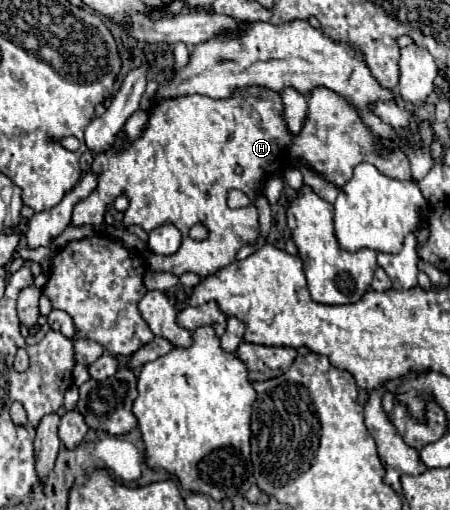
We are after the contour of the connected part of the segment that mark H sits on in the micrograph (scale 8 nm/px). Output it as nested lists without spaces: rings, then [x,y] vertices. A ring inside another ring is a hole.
[[[250,86],[246,90],[236,90],[230,98],[224,98],[224,100],[212,100],[212,98],[200,96],[200,94],[184,96],[178,100],[164,100],[148,112],[146,128],[142,130],[142,134],[136,140],[126,140],[124,132],[120,132],[116,142],[112,144],[112,148],[96,154],[92,172],[98,176],[98,188],[90,196],[86,196],[86,200],[80,200],[74,206],[72,226],[84,226],[84,224],[98,226],[100,214],[106,212],[106,206],[112,204],[118,196],[126,196],[130,200],[130,206],[124,212],[122,221],[124,226],[140,226],[142,230],[150,232],[156,226],[170,222],[170,224],[178,226],[182,232],[182,246],[178,248],[178,252],[172,256],[157,255],[156,268],[152,266],[150,270],[170,272],[174,276],[180,276],[184,272],[194,272],[198,276],[210,276],[210,274],[216,274],[218,270],[226,268],[228,264],[232,264],[236,260],[238,250],[242,246],[256,244],[258,236],[260,236],[258,208],[254,204],[236,208],[236,210],[230,210],[226,206],[226,198],[232,188],[242,190],[254,202],[254,198],[260,190],[262,178],[266,180],[268,176],[276,176],[278,172],[284,172],[284,168],[288,168],[288,166],[292,168],[298,162],[314,168],[314,172],[318,172],[326,182],[334,184],[336,188],[342,188],[342,184],[346,184],[346,180],[350,180],[354,166],[360,162],[366,162],[366,160],[390,178],[412,180],[408,156],[402,150],[394,150],[394,152],[390,152],[390,156],[382,156],[382,152],[374,152],[374,148],[378,148],[378,144],[386,146],[386,140],[380,136],[374,136],[368,130],[368,126],[362,122],[360,112],[348,100],[342,100],[342,96],[338,96],[336,92],[330,92],[328,88],[314,88],[314,92],[310,92],[308,116],[302,124],[302,130],[296,136],[286,126],[282,96],[278,92],[270,92],[268,88]],[[234,164],[240,164],[244,172],[236,174]],[[194,224],[202,224],[208,230],[208,236],[200,242],[192,240],[188,236],[188,230]]]

